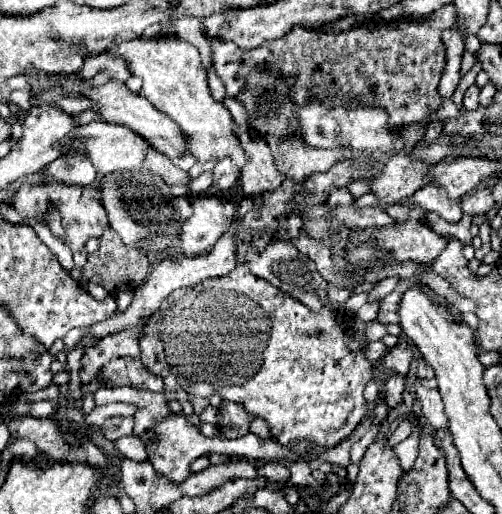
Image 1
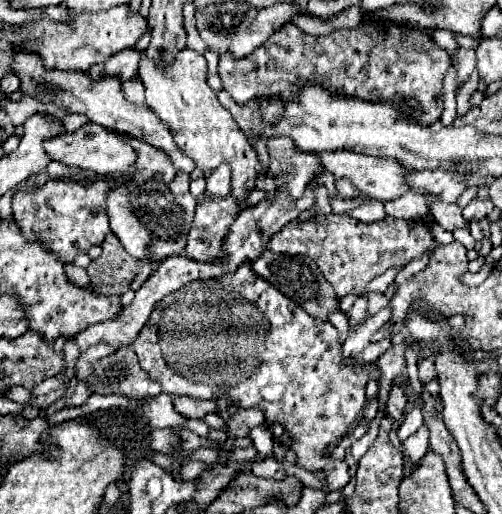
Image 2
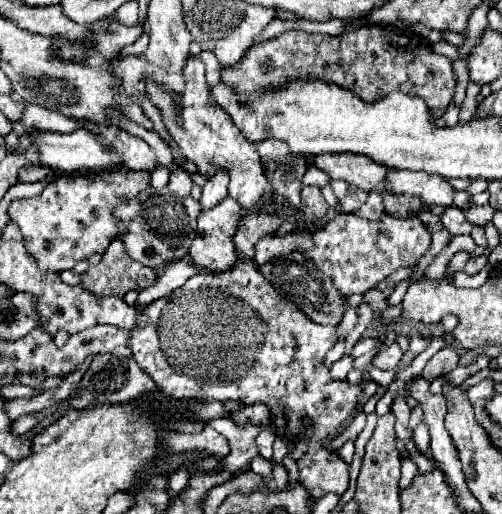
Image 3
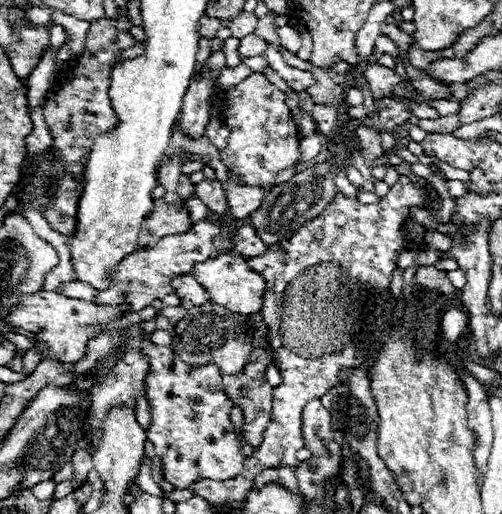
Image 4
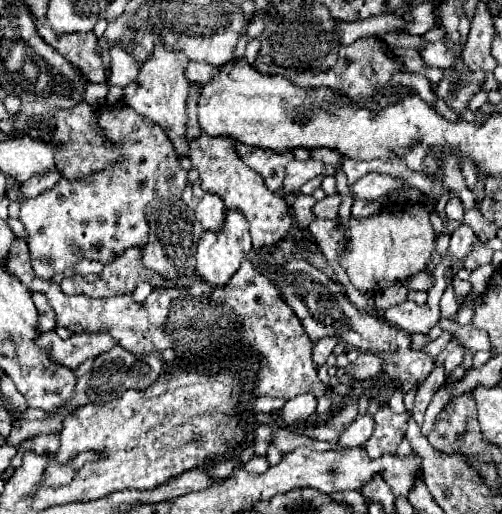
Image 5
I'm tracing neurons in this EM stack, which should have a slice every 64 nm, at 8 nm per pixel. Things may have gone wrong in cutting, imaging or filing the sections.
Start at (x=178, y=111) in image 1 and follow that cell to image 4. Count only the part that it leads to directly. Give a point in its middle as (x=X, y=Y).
(x=149, y=273)

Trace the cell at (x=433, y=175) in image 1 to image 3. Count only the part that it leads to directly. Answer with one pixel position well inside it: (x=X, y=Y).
(x=433, y=190)

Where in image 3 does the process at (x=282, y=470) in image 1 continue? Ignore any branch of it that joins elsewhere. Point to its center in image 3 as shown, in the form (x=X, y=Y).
(x=259, y=465)

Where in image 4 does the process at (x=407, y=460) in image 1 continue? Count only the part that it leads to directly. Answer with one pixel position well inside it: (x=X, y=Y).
(x=445, y=106)

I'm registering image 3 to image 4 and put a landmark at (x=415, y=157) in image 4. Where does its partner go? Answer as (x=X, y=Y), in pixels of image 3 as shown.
(x=372, y=406)

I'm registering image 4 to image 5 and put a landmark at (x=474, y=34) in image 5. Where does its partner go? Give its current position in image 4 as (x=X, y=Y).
(x=59, y=7)

